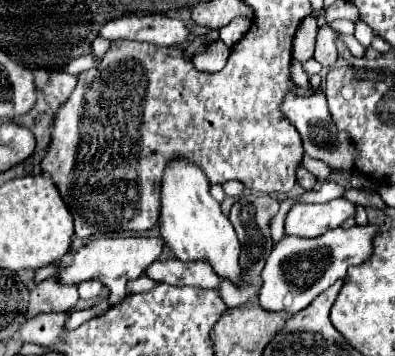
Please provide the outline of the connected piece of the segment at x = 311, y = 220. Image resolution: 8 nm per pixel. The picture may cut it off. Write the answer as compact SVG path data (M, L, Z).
M336 198L326 204L296 202L286 214L286 234L294 236L322 236L326 230L342 226L344 220L356 216L356 204Z

